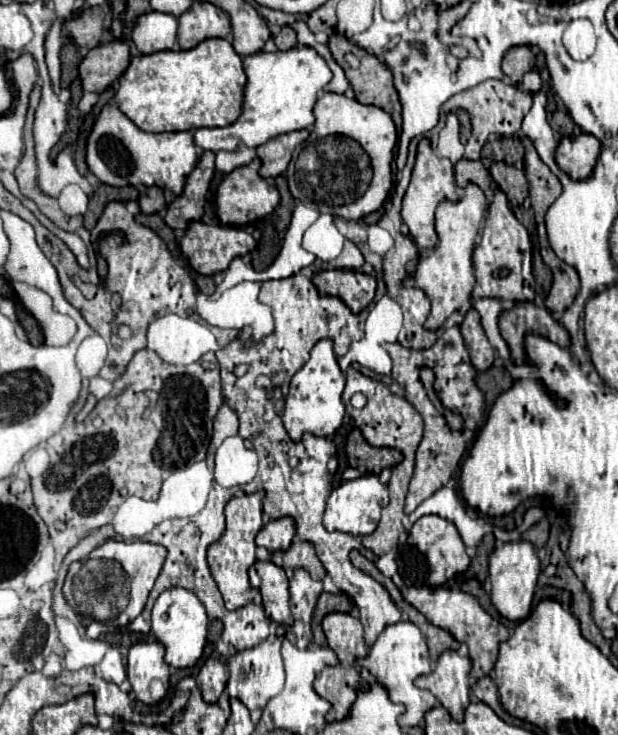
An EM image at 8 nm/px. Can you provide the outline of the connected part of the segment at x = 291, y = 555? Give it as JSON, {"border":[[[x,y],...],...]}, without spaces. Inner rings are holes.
{"border":[[[294,539],[292,545],[286,551],[272,551],[272,563],[284,567],[284,569],[296,569],[296,567],[304,567],[314,579],[322,579],[326,575],[314,545],[310,541],[302,541],[302,539]]]}

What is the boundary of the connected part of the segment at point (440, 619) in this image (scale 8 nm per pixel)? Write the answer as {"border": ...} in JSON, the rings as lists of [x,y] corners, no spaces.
{"border":[[[404,587],[402,595],[408,603],[412,603],[430,623],[434,623],[436,627],[442,627],[446,631],[450,631],[458,641],[466,643],[470,649],[470,659],[472,659],[472,677],[480,679],[484,675],[490,675],[490,671],[494,669],[496,663],[496,655],[498,655],[498,647],[504,639],[508,639],[508,629],[498,623],[496,619],[492,619],[478,603],[478,599],[470,593],[464,591],[450,591],[444,587]]]}

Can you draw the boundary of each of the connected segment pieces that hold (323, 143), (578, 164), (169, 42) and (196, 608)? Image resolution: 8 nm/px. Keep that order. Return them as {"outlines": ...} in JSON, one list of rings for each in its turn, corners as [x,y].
{"outlines":[[[[324,93],[314,107],[316,123],[300,151],[292,177],[286,175],[290,191],[298,199],[312,201],[320,213],[360,221],[378,211],[392,189],[392,149],[396,145],[396,127],[386,111],[374,105],[362,105],[338,93]]],[[[590,133],[562,137],[556,151],[558,167],[572,179],[586,179],[600,155],[600,141]]],[[[148,11],[142,13],[134,27],[130,39],[136,43],[140,53],[156,53],[176,47],[176,29],[178,19],[168,13],[160,11]]],[[[172,587],[160,593],[152,607],[152,633],[158,637],[158,641],[166,647],[166,663],[174,669],[192,667],[206,645],[206,633],[208,633],[208,615],[200,599],[182,587]]]]}

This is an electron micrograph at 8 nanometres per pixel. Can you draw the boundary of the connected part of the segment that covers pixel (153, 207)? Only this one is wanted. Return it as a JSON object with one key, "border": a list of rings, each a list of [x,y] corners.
{"border":[[[146,187],[144,195],[140,195],[138,205],[142,213],[158,213],[166,207],[166,197],[160,187]]]}

